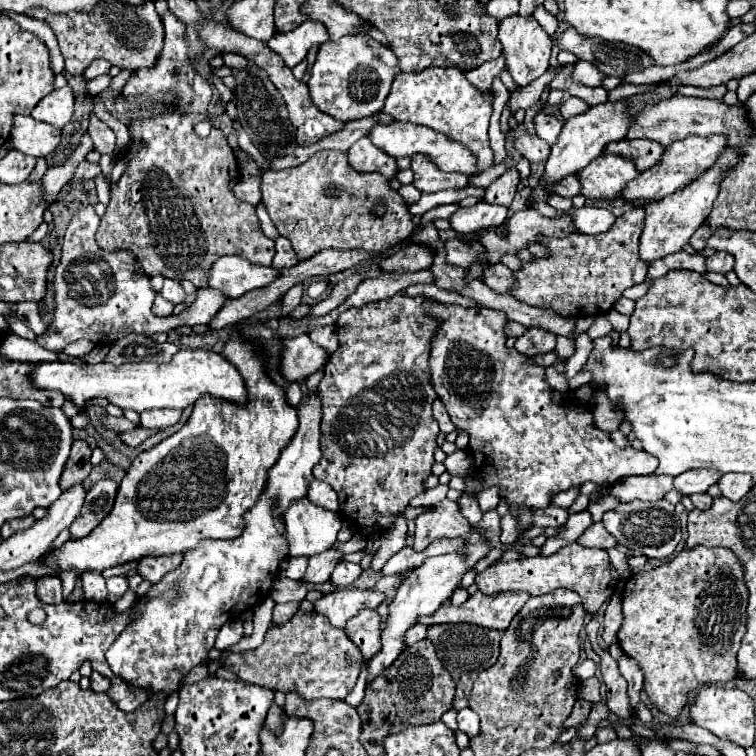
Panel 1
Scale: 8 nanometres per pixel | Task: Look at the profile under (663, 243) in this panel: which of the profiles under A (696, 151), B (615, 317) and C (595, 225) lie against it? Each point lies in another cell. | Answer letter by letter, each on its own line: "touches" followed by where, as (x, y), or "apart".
A: touches (697, 178)
B: apart
C: apart

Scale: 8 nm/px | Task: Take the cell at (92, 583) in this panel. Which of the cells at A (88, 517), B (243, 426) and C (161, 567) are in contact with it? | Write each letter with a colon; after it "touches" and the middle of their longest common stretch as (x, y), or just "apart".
A: apart
B: touches (91, 570)
C: apart

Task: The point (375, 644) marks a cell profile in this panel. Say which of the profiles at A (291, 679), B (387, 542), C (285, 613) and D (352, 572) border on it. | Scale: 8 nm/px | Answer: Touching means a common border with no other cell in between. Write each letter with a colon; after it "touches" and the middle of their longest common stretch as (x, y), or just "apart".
A: touches (353, 643)
B: apart
C: apart
D: apart

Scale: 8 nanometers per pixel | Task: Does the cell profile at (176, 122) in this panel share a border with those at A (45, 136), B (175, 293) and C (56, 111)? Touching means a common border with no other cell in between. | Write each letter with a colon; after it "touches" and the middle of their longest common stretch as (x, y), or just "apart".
A: apart
B: touches (173, 279)
C: apart

